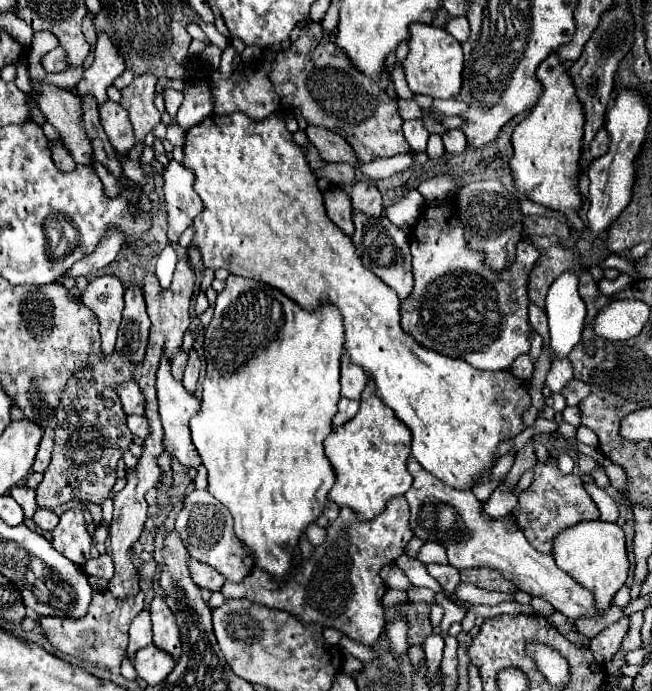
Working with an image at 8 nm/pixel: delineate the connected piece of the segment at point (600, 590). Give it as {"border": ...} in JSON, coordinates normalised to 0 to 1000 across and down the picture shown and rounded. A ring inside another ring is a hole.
{"border":[[[891,754],[860,774],[848,786],[848,806],[854,821],[879,835],[891,849],[910,858],[910,878],[916,884],[931,884],[943,858],[959,847],[965,832],[965,812],[959,797],[959,774],[949,760],[916,754]]]}

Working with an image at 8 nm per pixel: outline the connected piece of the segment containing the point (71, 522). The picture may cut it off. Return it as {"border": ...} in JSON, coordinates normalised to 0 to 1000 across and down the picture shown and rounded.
{"border":[[[100,740],[90,760],[81,766],[81,792],[94,797],[115,818],[124,818],[137,809],[140,777],[130,766],[130,751],[124,740]]]}

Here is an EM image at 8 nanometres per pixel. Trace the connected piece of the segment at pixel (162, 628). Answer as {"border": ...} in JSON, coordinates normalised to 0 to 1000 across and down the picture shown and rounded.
{"border":[[[238,861],[229,873],[229,887],[235,899],[235,933],[259,942],[268,954],[278,948],[278,928],[275,928],[275,910],[268,904],[265,887],[253,876],[253,867],[247,861]]]}

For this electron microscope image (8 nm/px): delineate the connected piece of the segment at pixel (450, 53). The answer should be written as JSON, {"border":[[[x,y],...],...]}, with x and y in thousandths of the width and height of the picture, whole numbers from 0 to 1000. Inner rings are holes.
{"border":[[[652,33],[627,36],[627,80],[618,88],[618,103],[627,129],[640,137],[658,137],[664,143],[695,143],[707,129],[710,74],[707,65],[683,42]]]}

